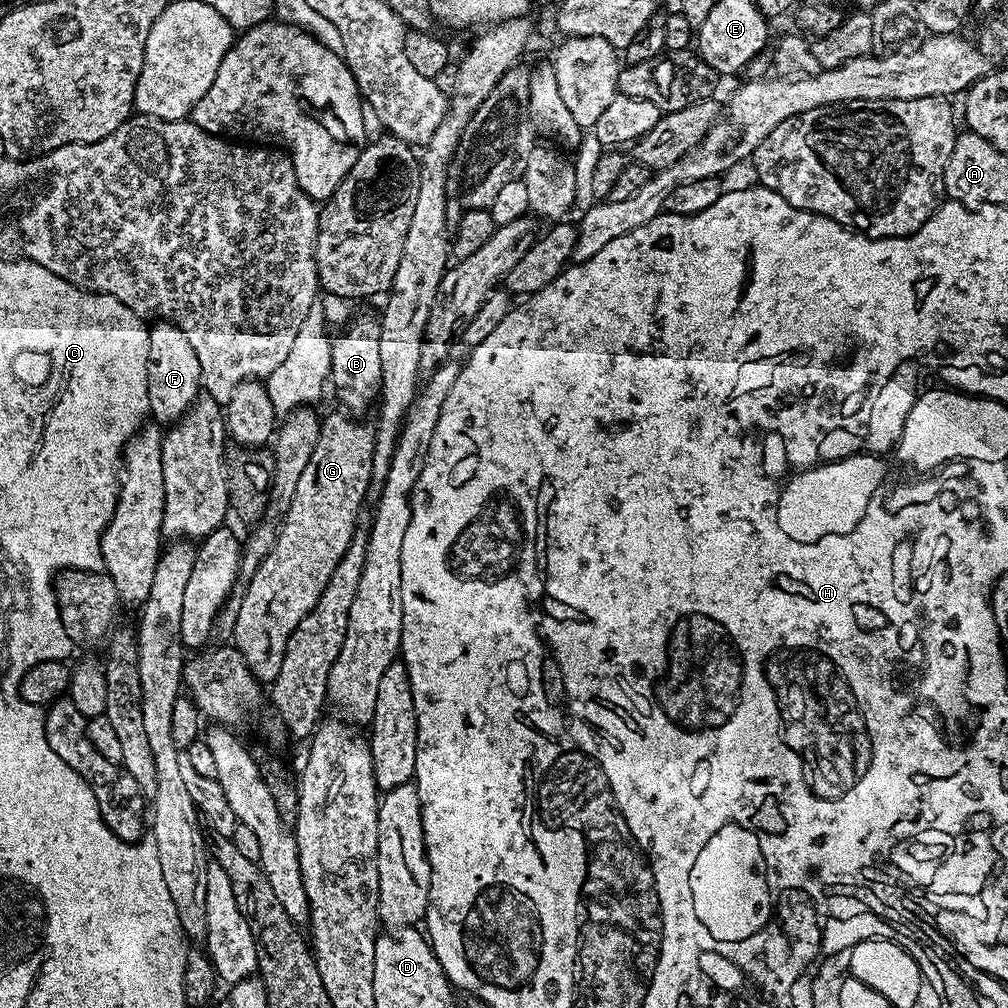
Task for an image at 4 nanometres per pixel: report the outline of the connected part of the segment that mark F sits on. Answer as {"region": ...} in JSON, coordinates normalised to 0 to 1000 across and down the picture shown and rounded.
{"region":[[[155,319],[147,326],[149,351],[147,352],[147,407],[154,420],[170,423],[179,418],[188,403],[200,389],[200,370],[196,351],[175,321]]]}

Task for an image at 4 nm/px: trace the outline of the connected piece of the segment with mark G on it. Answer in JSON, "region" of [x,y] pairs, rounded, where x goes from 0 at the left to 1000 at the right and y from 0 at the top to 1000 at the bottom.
{"region":[[[332,408],[322,417],[320,414],[312,450],[308,450],[308,458],[304,458],[304,466],[296,474],[296,486],[292,486],[286,509],[280,513],[268,550],[244,577],[246,584],[238,591],[236,613],[228,628],[244,661],[262,681],[276,673],[284,641],[296,617],[312,605],[327,577],[327,569],[331,569],[331,562],[355,531],[353,519],[369,480],[372,424],[360,421],[352,412]]]}

